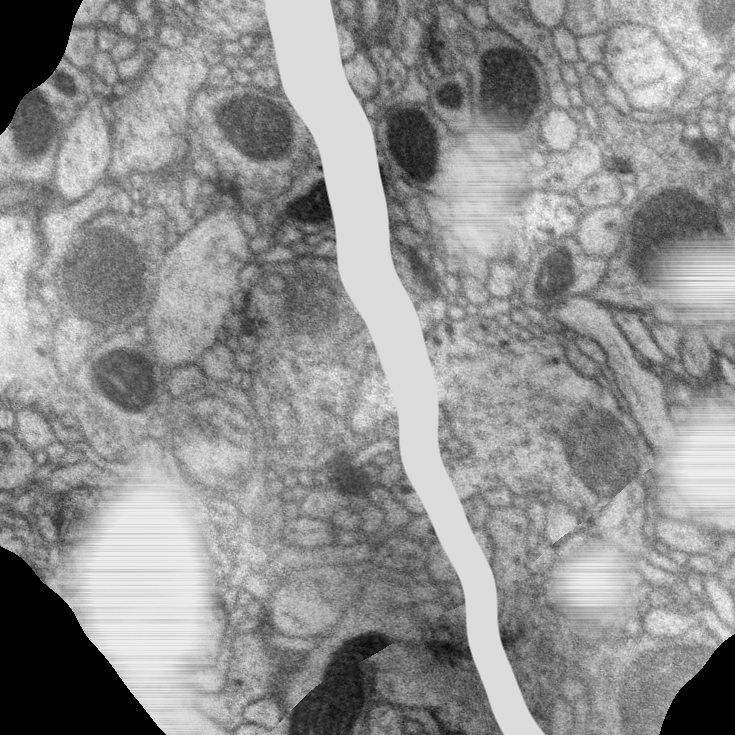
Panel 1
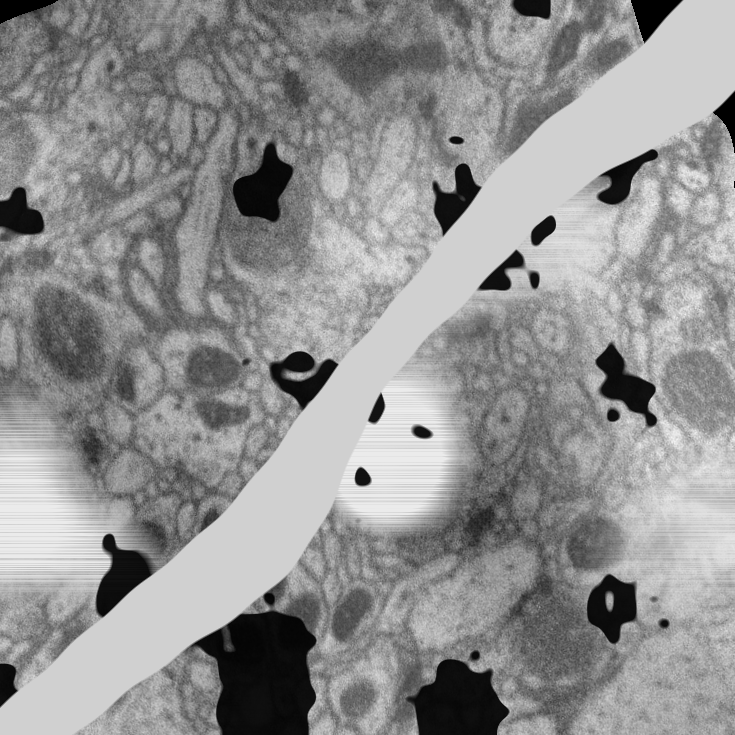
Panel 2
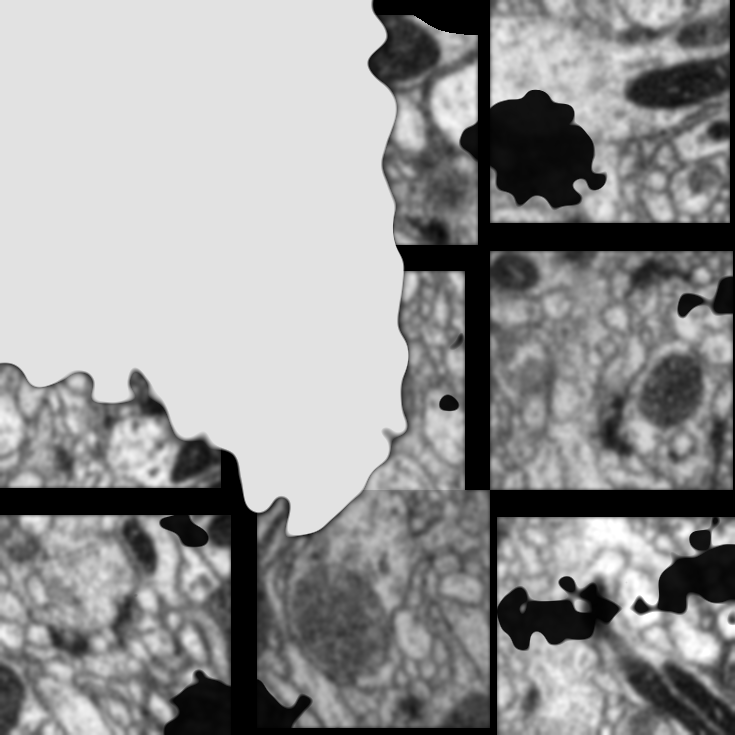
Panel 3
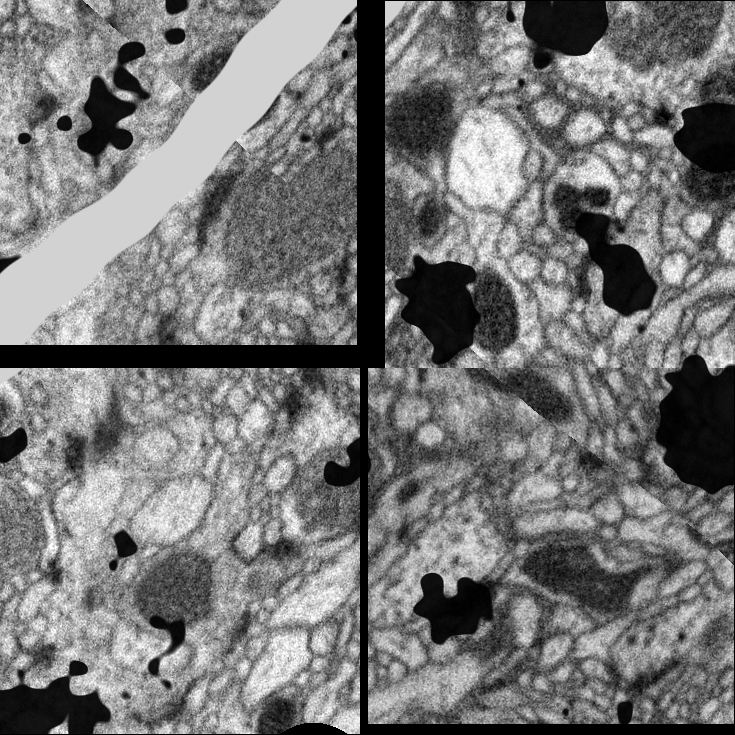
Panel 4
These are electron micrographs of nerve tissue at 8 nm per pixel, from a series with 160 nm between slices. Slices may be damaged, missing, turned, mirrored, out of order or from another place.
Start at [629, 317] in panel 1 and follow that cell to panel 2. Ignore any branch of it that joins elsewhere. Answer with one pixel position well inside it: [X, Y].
[151, 259]

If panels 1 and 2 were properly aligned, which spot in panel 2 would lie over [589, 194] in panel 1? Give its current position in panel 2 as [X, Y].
[134, 432]

